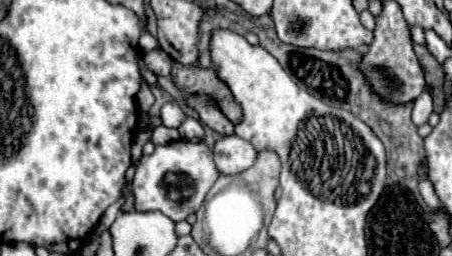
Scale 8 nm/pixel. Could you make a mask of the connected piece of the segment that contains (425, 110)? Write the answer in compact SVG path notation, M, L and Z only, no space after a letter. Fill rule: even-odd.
M423 91L415 103L413 103L413 123L419 127L423 123L427 123L429 115L433 113L433 103L431 103L431 95L429 91Z

